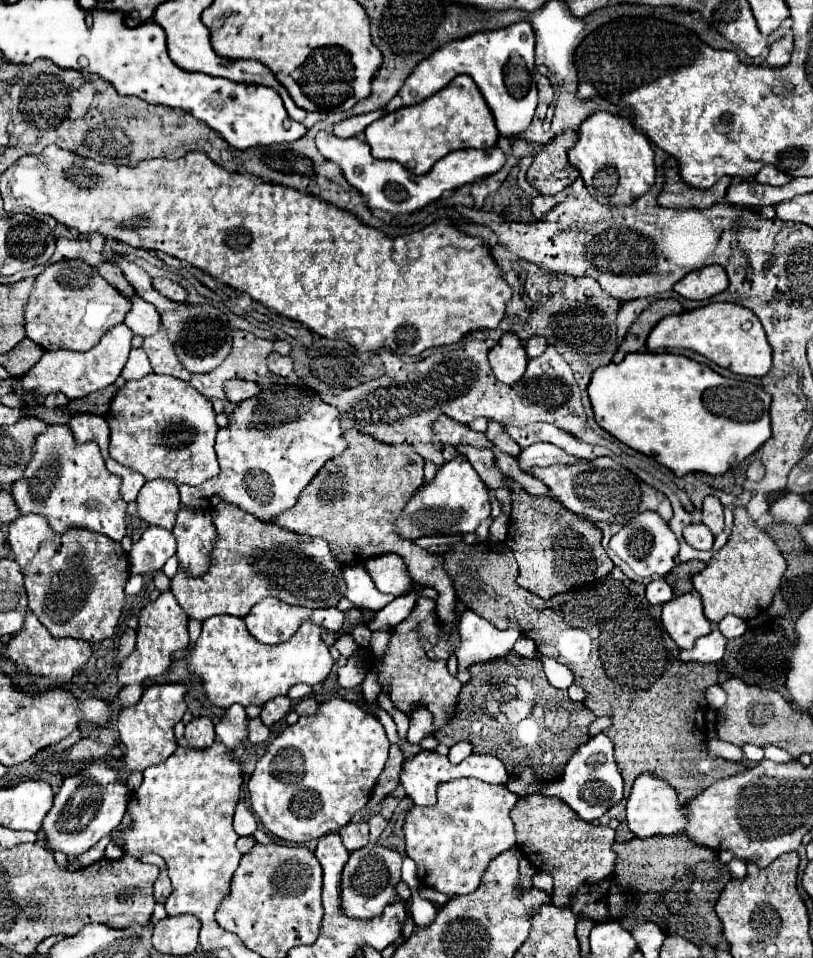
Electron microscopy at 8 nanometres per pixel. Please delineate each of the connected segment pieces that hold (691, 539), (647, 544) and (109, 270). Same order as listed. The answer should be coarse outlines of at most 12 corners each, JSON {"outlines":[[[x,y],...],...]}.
{"outlines":[[[688,524],[684,540],[698,550],[710,550],[714,534],[704,524]],[[656,512],[610,540],[640,578],[676,566],[678,540]],[[104,262],[98,266],[102,278],[126,298],[134,288],[126,282],[118,266]]]}

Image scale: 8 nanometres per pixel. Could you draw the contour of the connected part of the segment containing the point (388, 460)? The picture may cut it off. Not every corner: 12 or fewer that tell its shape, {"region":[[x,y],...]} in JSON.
{"region":[[346,430],[332,458],[274,522],[326,538],[338,562],[398,554],[456,618],[442,562],[400,538],[424,484],[412,446]]}

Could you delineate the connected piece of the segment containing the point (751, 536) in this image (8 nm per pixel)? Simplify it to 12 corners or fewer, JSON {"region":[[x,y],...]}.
{"region":[[736,508],[726,546],[692,578],[704,614],[750,620],[786,560]]}

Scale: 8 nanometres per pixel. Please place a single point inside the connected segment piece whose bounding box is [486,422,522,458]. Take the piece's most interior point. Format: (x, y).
(497, 433)

